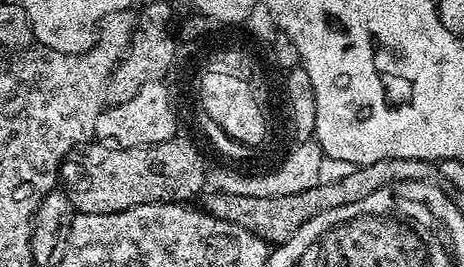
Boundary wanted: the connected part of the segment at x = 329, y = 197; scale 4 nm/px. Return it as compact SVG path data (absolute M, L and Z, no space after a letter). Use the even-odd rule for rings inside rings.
M378 159L375 163L358 165L351 175L334 176L333 181L322 180L315 187L307 187L307 191L295 191L295 195L233 195L230 191L209 191L204 194L203 208L206 213L215 215L227 223L235 223L235 227L243 227L243 231L251 231L259 239L269 242L270 246L281 245L303 227L315 215L323 215L323 211L335 211L335 207L347 207L347 203L359 203L367 199L367 195L375 195L375 191L383 191L383 187L391 187L391 183L407 183L408 181L431 182L441 181L440 168L432 161L423 159Z

